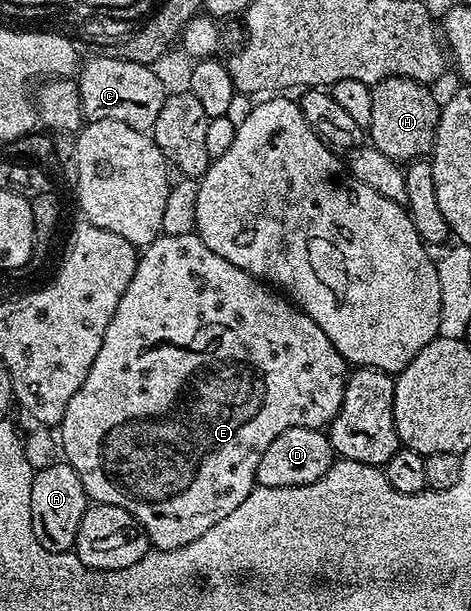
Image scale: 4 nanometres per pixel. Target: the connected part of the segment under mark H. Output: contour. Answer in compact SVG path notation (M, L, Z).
M387 77L371 86L374 104L372 122L368 125L366 133L370 138L370 144L378 151L382 151L382 155L401 163L411 163L427 158L431 154L432 148L436 146L441 102L436 101L435 95L428 89L431 88L425 82L415 81L409 77Z

